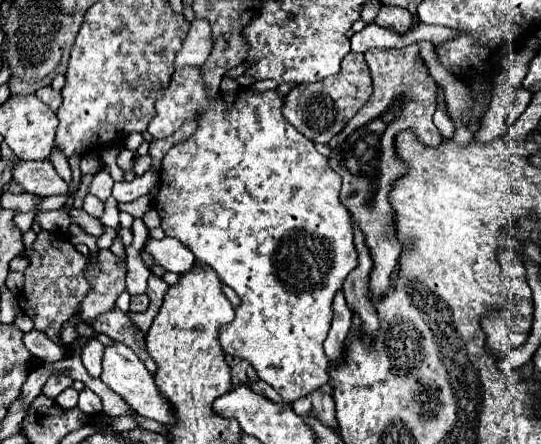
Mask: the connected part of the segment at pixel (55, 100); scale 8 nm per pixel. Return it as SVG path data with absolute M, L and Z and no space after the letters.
M45 86L45 88L37 90L35 94L37 94L37 98L41 98L45 104L49 104L53 110L57 110L57 108L61 106L61 92L53 90L51 86Z

